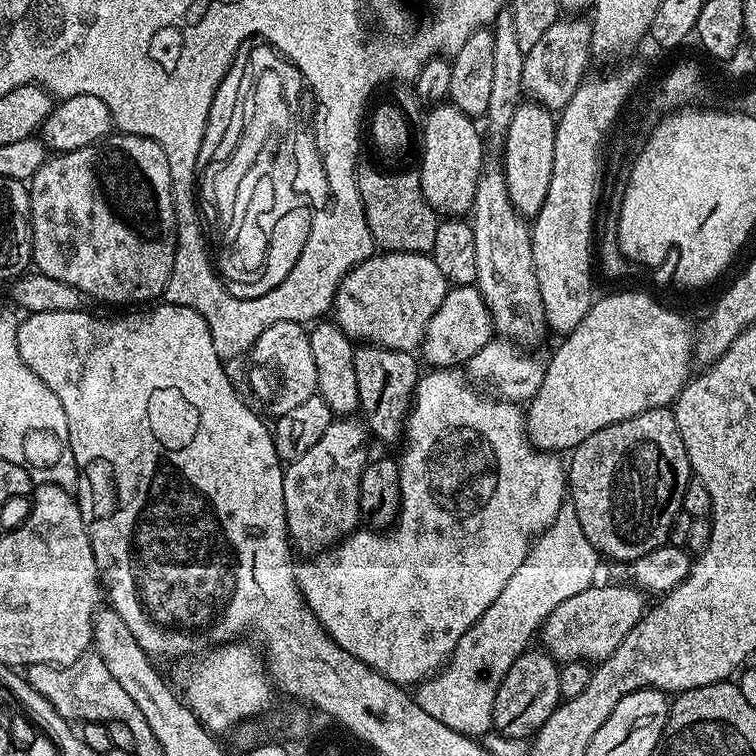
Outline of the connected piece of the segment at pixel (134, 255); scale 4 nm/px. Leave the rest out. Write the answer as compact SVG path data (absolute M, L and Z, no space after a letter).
M109 134L96 144L82 146L82 150L70 150L49 155L43 166L27 181L28 201L32 215L32 264L35 271L46 274L50 278L58 278L58 282L66 282L66 286L74 286L88 296L89 301L101 300L104 304L132 304L128 306L144 306L149 302L161 299L170 282L170 270L174 270L174 254L176 253L176 215L174 214L174 198L172 197L172 179L170 178L170 162L166 162L164 148L158 146L156 140L145 136L129 136L127 134Z

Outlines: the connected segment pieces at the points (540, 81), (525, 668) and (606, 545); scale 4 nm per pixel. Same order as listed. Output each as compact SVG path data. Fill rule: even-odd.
M572 14L558 18L542 38L538 38L530 51L524 54L522 66L523 95L529 101L542 105L549 112L559 113L574 98L578 86L583 84L589 71L588 60L592 55L592 25L583 15ZM568 19L568 20L564 20ZM585 71L585 72L584 72Z
M524 651L514 662L514 666L506 670L506 678L502 678L498 694L494 698L492 722L495 731L515 740L534 737L562 700L558 686L560 670L557 661L547 651L532 651Z
M671 407L646 410L634 418L614 422L590 434L590 438L571 449L571 456L572 461L569 459L566 464L570 502L578 514L578 522L582 522L582 534L590 538L601 557L631 562L669 543L668 531L676 515L682 511L683 494L694 476Z

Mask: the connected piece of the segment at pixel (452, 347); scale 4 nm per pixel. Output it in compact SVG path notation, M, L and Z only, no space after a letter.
M457 284L449 287L446 298L442 298L442 306L438 306L434 318L430 318L430 322L426 326L422 345L425 360L423 360L423 363L425 365L428 363L428 366L433 369L459 369L461 366L467 365L468 360L474 358L474 354L478 354L478 350L482 350L482 346L486 346L486 342L490 342L492 339L494 339L494 329L490 318L490 310L482 298L480 289L475 284Z

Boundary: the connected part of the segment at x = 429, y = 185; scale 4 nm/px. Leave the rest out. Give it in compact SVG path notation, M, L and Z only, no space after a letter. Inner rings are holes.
M451 102L429 107L423 117L423 124L424 157L418 165L422 194L437 213L448 218L463 217L472 211L480 174L486 168L486 144L482 139L481 129L476 129L477 121L473 117L455 108Z

